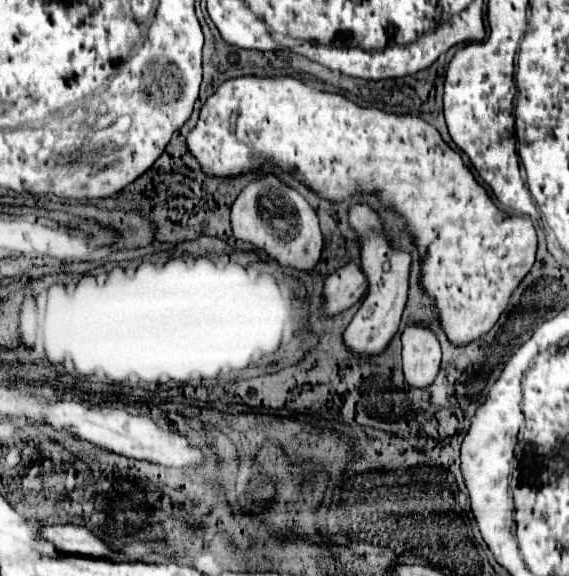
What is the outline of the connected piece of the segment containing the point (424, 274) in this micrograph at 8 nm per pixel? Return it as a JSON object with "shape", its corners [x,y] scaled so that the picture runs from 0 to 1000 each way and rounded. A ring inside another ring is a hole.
{"shape":[[[429,130],[429,134],[408,134],[387,144],[387,151],[380,155],[376,165],[369,165],[366,174],[359,179],[351,207],[344,214],[344,220],[334,227],[334,234],[327,238],[327,266],[334,266],[359,304],[366,307],[394,307],[394,311],[415,311],[425,304],[436,304],[443,293],[443,283],[457,283],[457,280],[471,280],[471,276],[489,276],[499,286],[506,286],[506,293],[513,297],[513,304],[520,304],[520,311],[527,318],[534,318],[545,332],[555,335],[555,342],[573,345],[580,352],[601,352],[601,345],[615,345],[622,342],[622,335],[661,335],[671,349],[671,356],[685,366],[696,366],[699,373],[707,373],[714,380],[714,405],[724,411],[728,425],[735,429],[738,443],[742,443],[742,457],[738,457],[738,495],[745,502],[745,509],[752,516],[763,519],[763,536],[773,557],[773,568],[780,575],[780,582],[787,585],[787,592],[798,602],[815,602],[837,589],[844,589],[847,582],[854,582],[875,557],[875,550],[882,547],[882,540],[889,536],[900,509],[910,502],[910,495],[917,491],[917,484],[928,477],[928,470],[938,460],[942,450],[942,401],[931,380],[924,377],[900,377],[886,366],[879,366],[865,345],[858,342],[854,328],[844,325],[833,311],[833,304],[826,300],[826,293],[812,283],[812,273],[780,248],[780,241],[773,238],[773,231],[749,214],[738,203],[728,200],[696,200],[696,196],[682,196],[671,189],[657,189],[657,186],[633,186],[629,179],[622,179],[619,172],[612,172],[601,161],[573,161],[573,158],[559,158],[517,134],[446,134],[446,130]]]}

